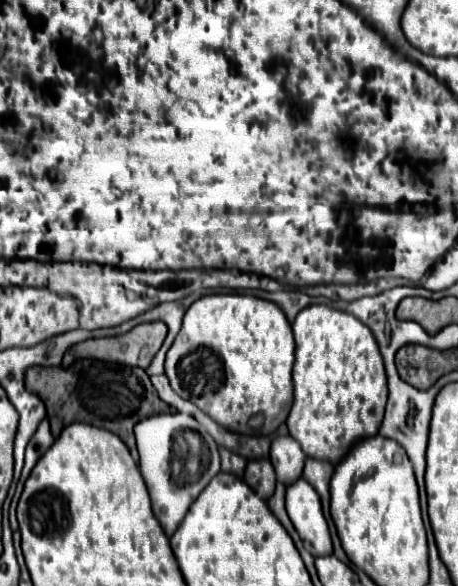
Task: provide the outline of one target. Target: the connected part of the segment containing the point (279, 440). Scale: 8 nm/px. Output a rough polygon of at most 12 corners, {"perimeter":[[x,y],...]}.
{"perimeter":[[275,436],[271,464],[289,486],[301,476],[305,454],[291,436]]}

